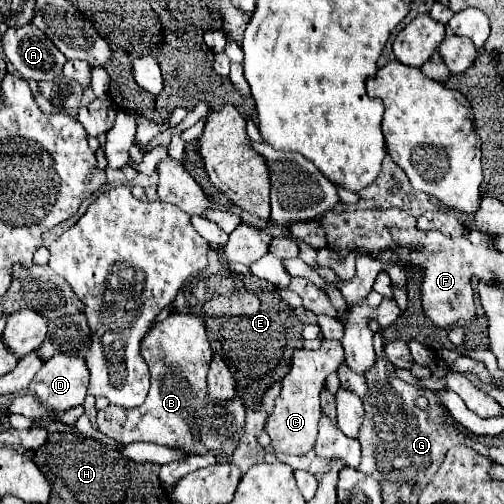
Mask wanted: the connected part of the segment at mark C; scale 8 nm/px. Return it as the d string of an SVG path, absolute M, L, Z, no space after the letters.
M325 339L319 349L295 349L291 359L291 369L281 381L281 395L275 401L273 411L265 419L265 431L271 437L271 449L289 455L305 455L313 449L317 439L317 421L321 415L319 391L325 385L329 373L337 371L343 363L341 341Z

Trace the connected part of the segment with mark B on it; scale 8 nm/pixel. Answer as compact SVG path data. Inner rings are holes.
M185 313L169 315L147 333L141 343L141 355L151 369L151 389L145 403L133 409L119 405L105 407L97 415L99 431L121 443L151 441L179 447L187 455L231 455L245 423L245 407L237 403L237 409L205 409L207 371L213 351L207 341L203 319Z

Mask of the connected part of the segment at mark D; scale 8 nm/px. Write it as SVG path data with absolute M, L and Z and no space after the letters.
M53 355L35 373L29 391L51 411L63 413L71 407L83 405L89 385L89 369L83 357Z

